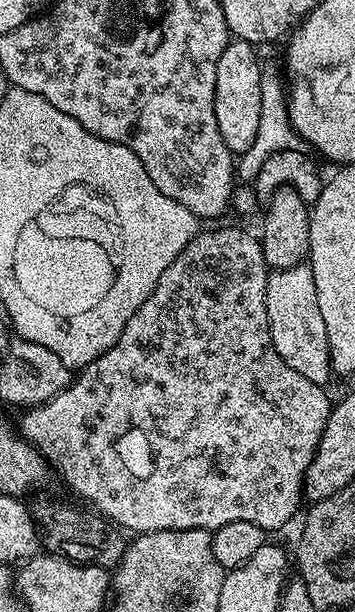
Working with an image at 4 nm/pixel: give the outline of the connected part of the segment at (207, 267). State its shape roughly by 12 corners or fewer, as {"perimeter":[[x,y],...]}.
{"perimeter":[[197,233],[20,436],[132,535],[282,528],[333,402]]}

